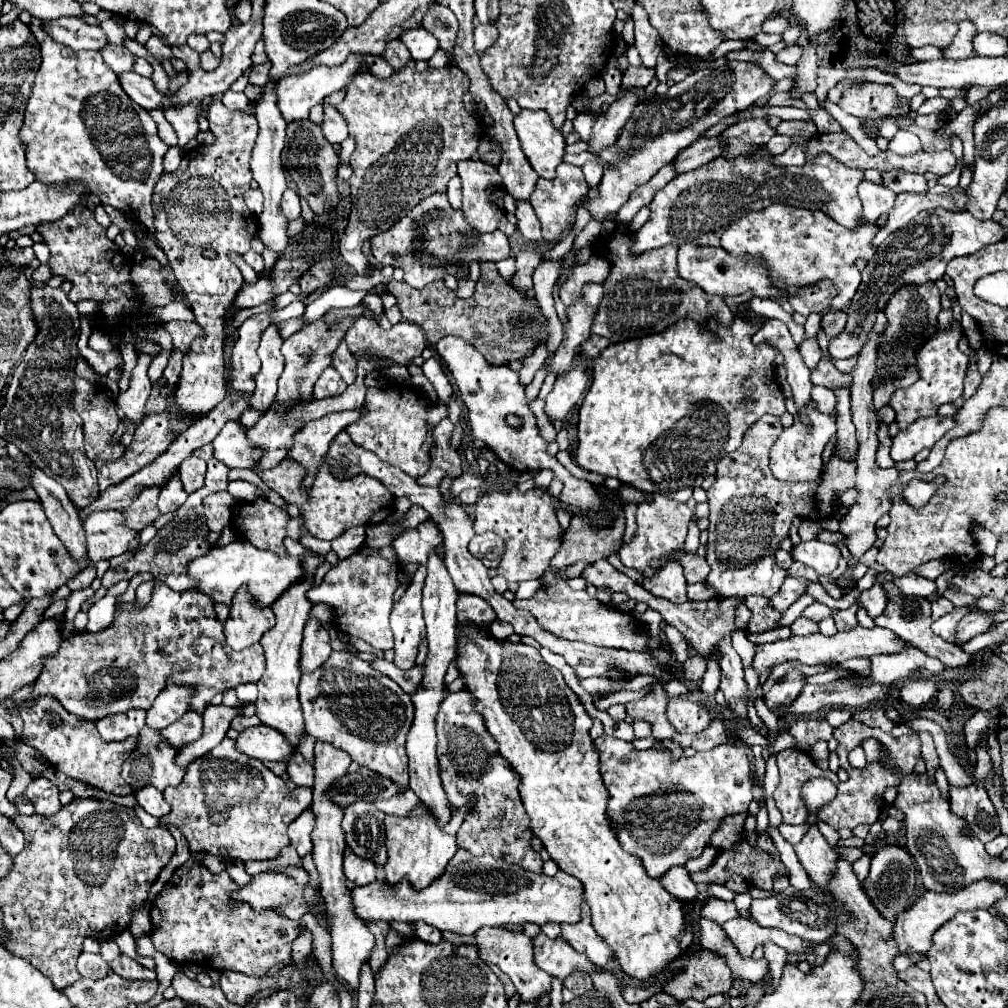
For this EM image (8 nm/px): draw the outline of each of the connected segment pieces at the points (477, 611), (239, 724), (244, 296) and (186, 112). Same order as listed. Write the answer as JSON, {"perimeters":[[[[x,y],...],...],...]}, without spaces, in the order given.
{"perimeters":[[[[460,595],[456,605],[458,605],[458,623],[486,623],[496,619],[492,607],[476,595]]],[[[252,715],[252,717],[238,717],[238,719],[234,719],[232,721],[232,729],[236,729],[238,732],[244,731],[244,729],[248,729],[248,727],[254,727],[254,725],[260,725],[260,719],[256,717],[256,715]]],[[[266,271],[266,277],[260,277],[256,285],[244,283],[242,291],[238,293],[238,299],[234,301],[236,307],[256,307],[260,303],[266,303],[270,299],[270,273]]],[[[200,101],[188,103],[186,107],[166,107],[164,115],[168,119],[168,123],[174,127],[176,135],[178,135],[178,145],[184,147],[190,139],[194,139],[198,135],[198,123],[196,123],[196,115],[200,111]]]]}

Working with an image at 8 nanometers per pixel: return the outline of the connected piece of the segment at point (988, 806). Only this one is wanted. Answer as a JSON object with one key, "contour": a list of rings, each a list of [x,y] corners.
{"contour":[[[972,783],[968,787],[950,785],[950,807],[954,815],[970,823],[970,835],[982,839],[982,843],[1000,835],[998,815],[980,783]]]}

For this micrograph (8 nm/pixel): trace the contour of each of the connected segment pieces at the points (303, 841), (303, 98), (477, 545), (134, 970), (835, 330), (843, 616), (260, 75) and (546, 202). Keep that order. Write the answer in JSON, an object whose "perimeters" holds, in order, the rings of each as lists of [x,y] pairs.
{"perimeters":[[[[304,811],[302,815],[298,815],[288,827],[290,845],[298,851],[300,857],[312,851],[312,839],[310,839],[312,829],[314,829],[314,817],[310,811]]],[[[360,53],[358,55],[348,55],[348,57],[350,59],[346,59],[342,65],[334,65],[334,67],[318,65],[318,67],[312,67],[310,71],[306,71],[306,73],[288,75],[288,77],[280,79],[280,83],[278,83],[278,107],[280,107],[280,111],[284,115],[284,119],[286,121],[306,119],[308,111],[314,105],[322,105],[324,99],[330,93],[344,89],[352,81],[352,77],[364,69],[364,59],[366,59],[366,55],[360,55]]],[[[482,533],[476,535],[470,545],[468,545],[470,553],[474,557],[478,557],[486,567],[498,567],[502,555],[504,555],[504,543],[496,533]]],[[[120,953],[116,957],[116,961],[110,963],[110,967],[112,967],[114,973],[118,973],[124,979],[156,979],[156,973],[154,971],[142,967],[140,963],[136,963],[134,959],[130,959],[124,953]]],[[[828,311],[828,313],[824,313],[822,327],[826,327],[826,335],[828,337],[840,335],[844,331],[844,327],[846,327],[846,319],[848,319],[848,315],[844,311]]],[[[854,603],[854,605],[852,605],[850,609],[846,609],[846,611],[834,611],[834,609],[830,609],[828,617],[834,619],[834,623],[836,623],[836,627],[838,627],[840,631],[846,631],[846,629],[850,629],[850,627],[856,625],[856,611],[858,611],[858,605]]],[[[262,63],[262,65],[254,65],[252,73],[250,73],[250,83],[254,85],[264,85],[268,79],[268,71],[270,71],[270,63]]],[[[562,163],[558,167],[556,179],[538,179],[534,193],[530,195],[530,205],[534,207],[540,223],[542,223],[542,233],[546,235],[546,241],[554,241],[558,235],[564,231],[572,231],[574,227],[574,215],[576,215],[576,203],[586,195],[586,179],[580,167],[574,167],[570,163]]]]}

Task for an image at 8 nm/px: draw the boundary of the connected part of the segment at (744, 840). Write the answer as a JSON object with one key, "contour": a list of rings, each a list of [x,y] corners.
{"contour":[[[742,829],[738,833],[738,841],[734,843],[732,849],[722,849],[714,857],[714,863],[706,871],[690,873],[692,881],[698,883],[698,885],[700,883],[718,883],[718,885],[724,885],[732,875],[740,875],[748,885],[752,885],[756,889],[770,891],[774,879],[776,877],[782,877],[782,875],[788,875],[788,869],[780,861],[780,851],[776,849],[776,845],[774,845],[774,841],[770,839],[768,833],[762,833],[758,829],[754,829],[754,831]]]}

